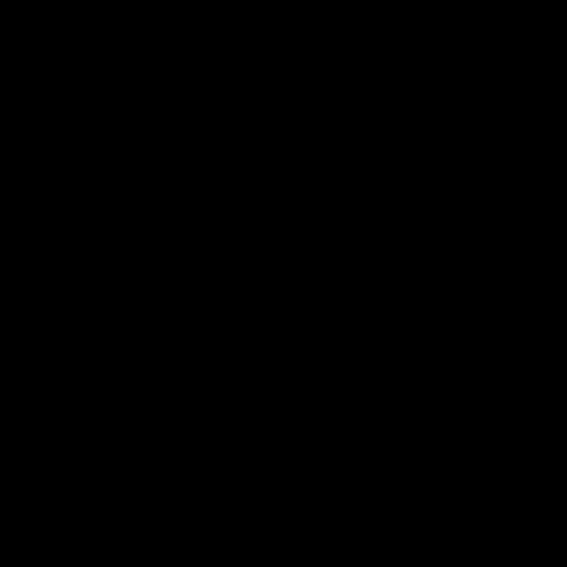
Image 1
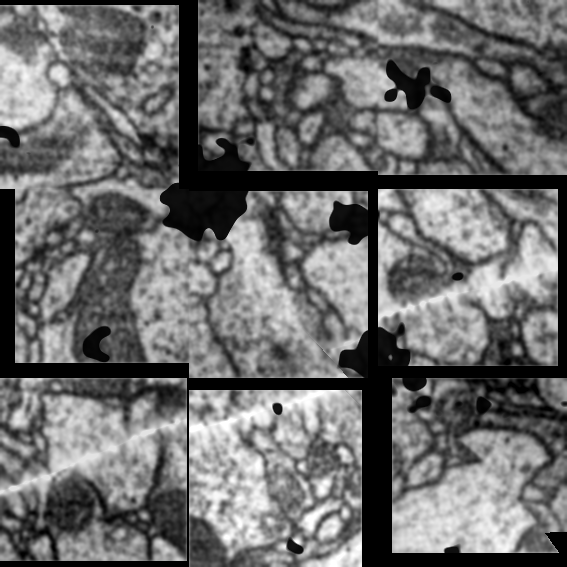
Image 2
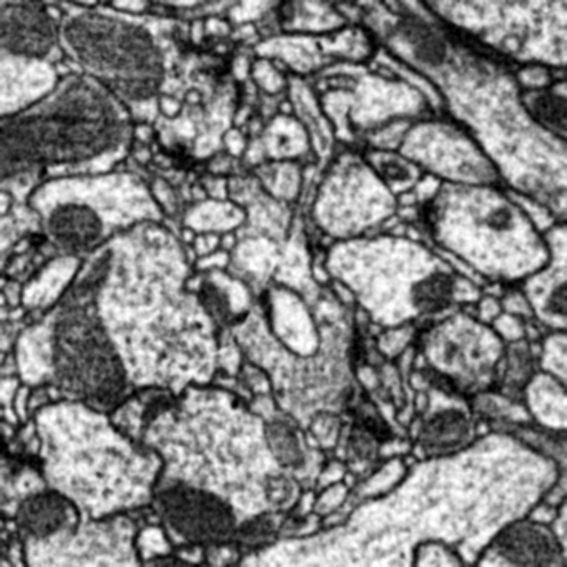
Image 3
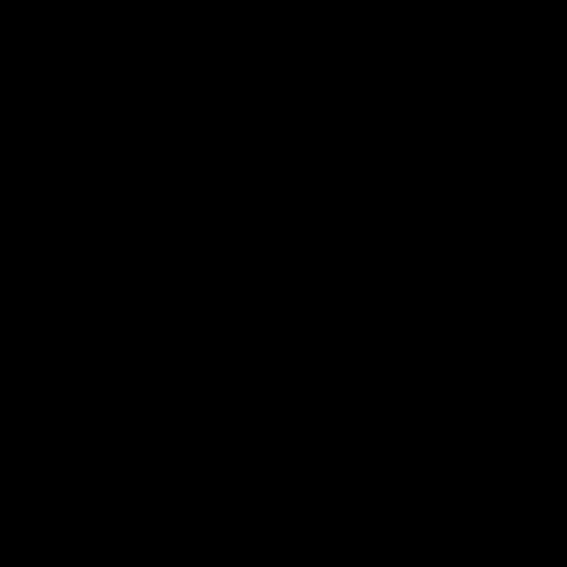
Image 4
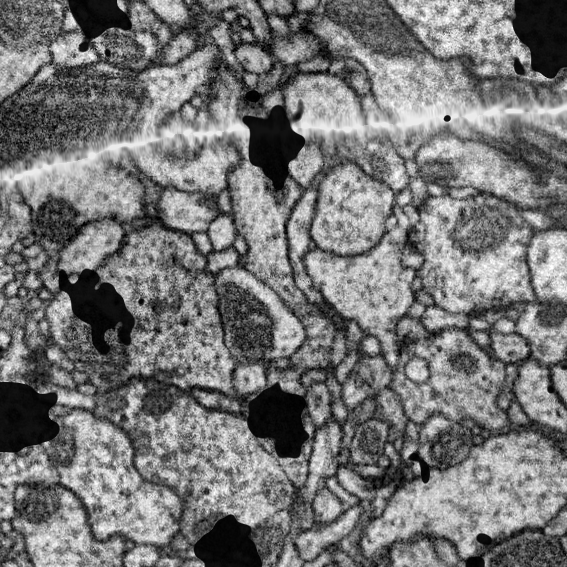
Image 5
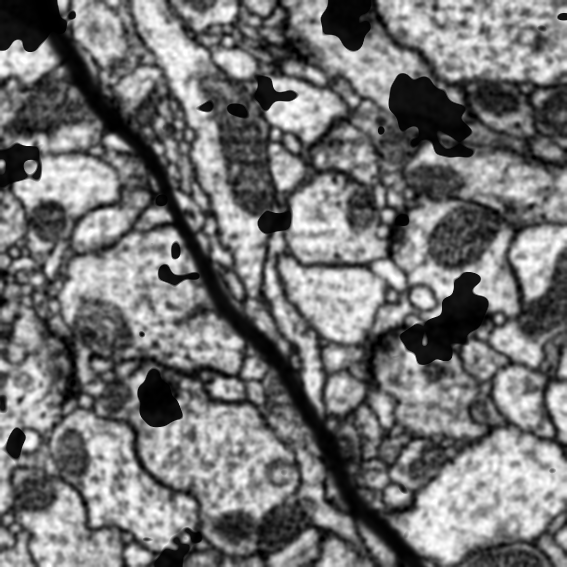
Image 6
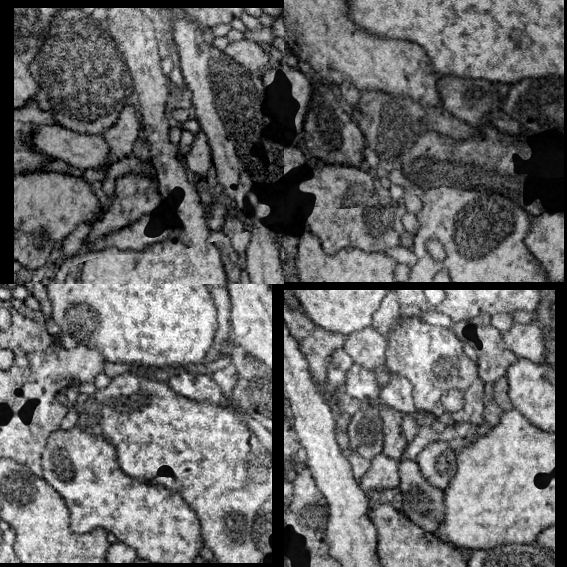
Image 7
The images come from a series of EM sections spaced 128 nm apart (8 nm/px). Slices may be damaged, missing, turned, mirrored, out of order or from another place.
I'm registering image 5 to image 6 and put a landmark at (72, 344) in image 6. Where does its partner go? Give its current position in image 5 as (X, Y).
(62, 354)

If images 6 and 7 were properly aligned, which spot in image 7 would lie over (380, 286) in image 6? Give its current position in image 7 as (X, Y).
(403, 272)

